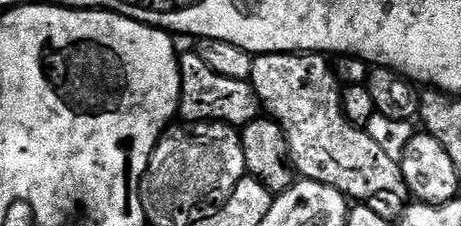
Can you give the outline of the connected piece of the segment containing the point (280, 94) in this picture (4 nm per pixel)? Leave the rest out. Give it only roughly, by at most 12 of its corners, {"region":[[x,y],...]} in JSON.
{"region":[[262,53],[252,86],[303,180],[356,203],[408,193],[350,123],[322,53]]}

